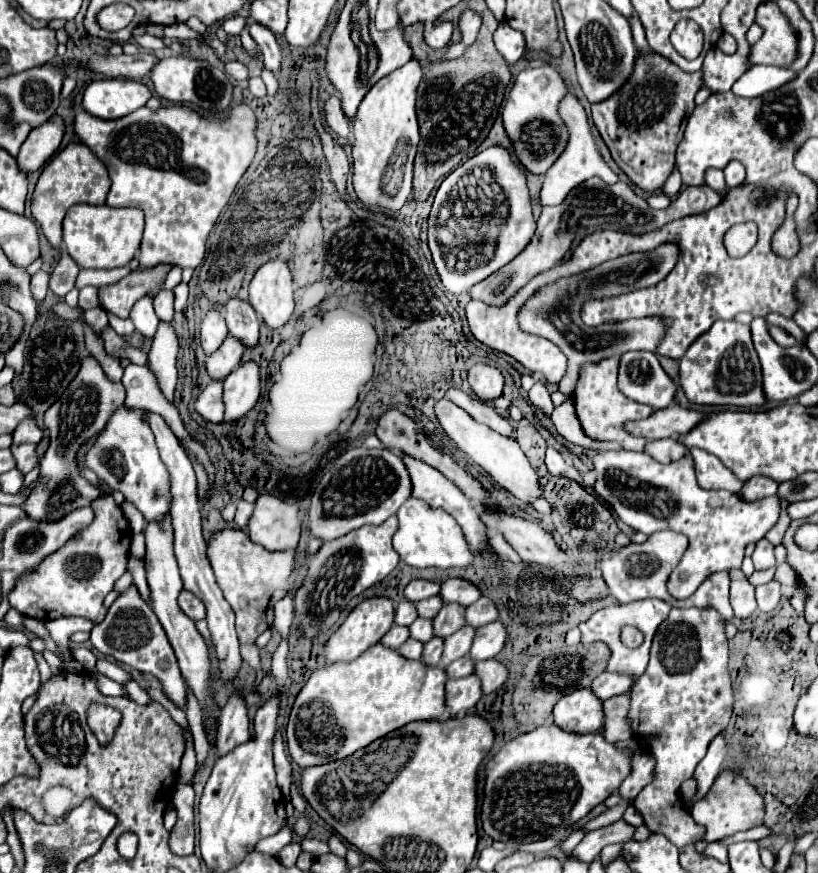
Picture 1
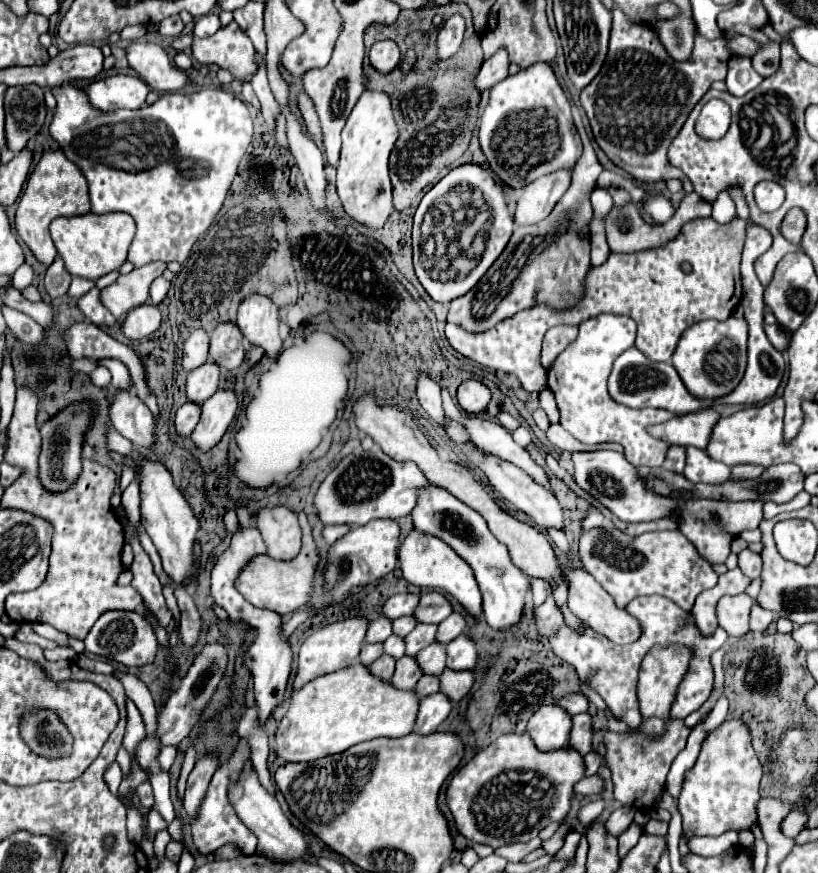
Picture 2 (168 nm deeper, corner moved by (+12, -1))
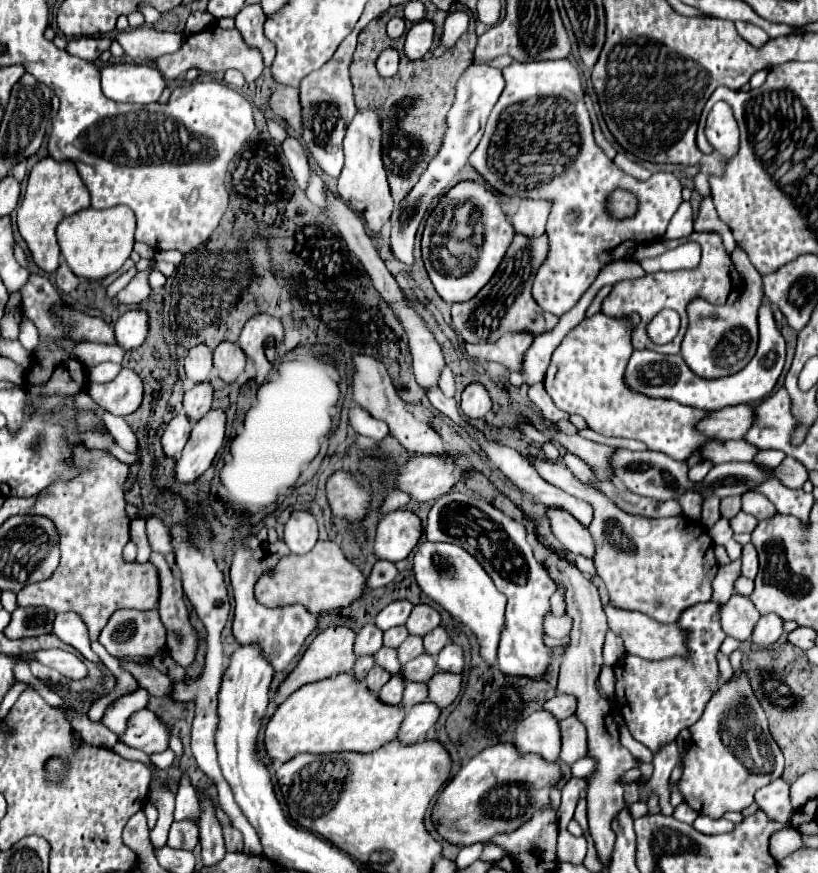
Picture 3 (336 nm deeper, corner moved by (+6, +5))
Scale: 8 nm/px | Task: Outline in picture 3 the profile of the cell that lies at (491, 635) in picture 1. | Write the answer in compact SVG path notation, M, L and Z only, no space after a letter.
M450 641L450 643L438 653L438 669L440 669L440 671L462 673L462 669L464 669L464 651L462 651L462 647Z

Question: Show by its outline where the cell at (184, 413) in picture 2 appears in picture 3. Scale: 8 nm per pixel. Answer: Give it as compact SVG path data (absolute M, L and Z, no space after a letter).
M186 413L176 415L162 435L164 453L170 457L178 457L190 437L190 431L192 431L192 423L190 423L190 419L186 419Z

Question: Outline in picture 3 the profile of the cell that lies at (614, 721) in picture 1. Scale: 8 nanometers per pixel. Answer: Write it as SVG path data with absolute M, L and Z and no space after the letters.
M572 715L570 719L560 721L560 729L562 729L560 761L572 765L574 761L586 757L586 727L578 723L578 717Z

